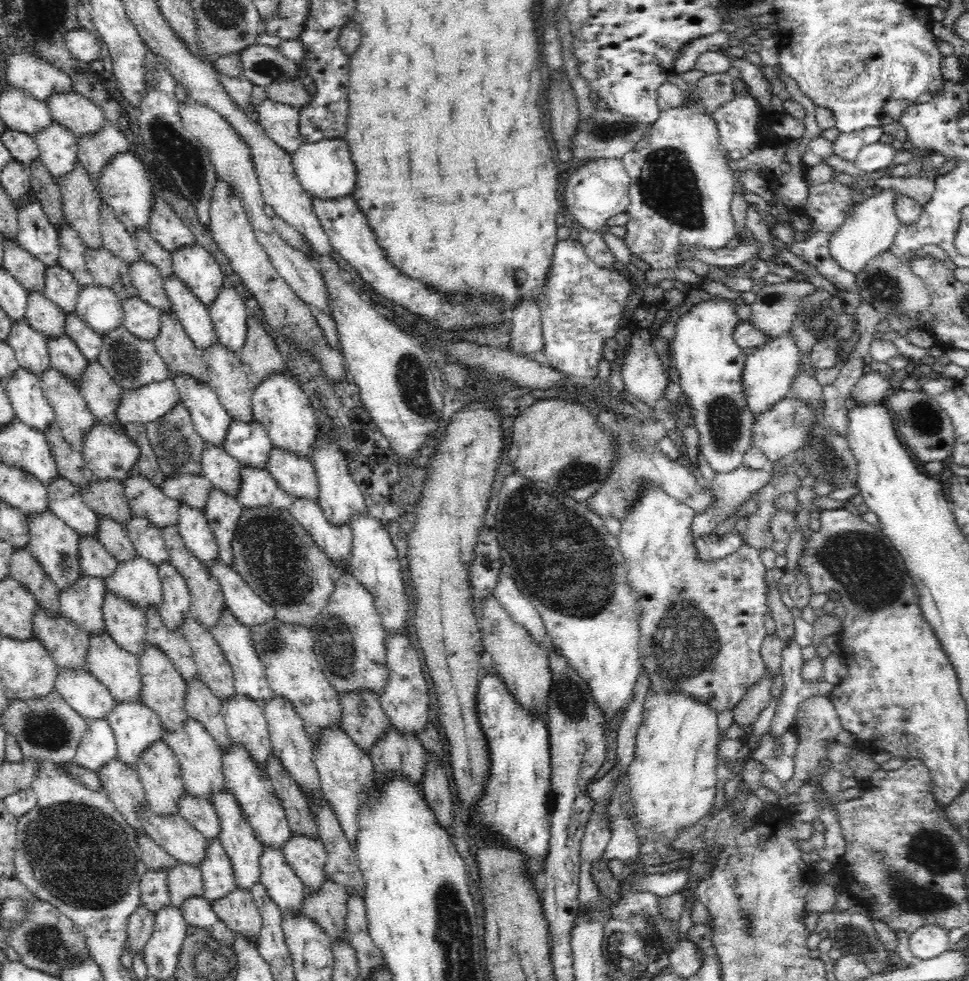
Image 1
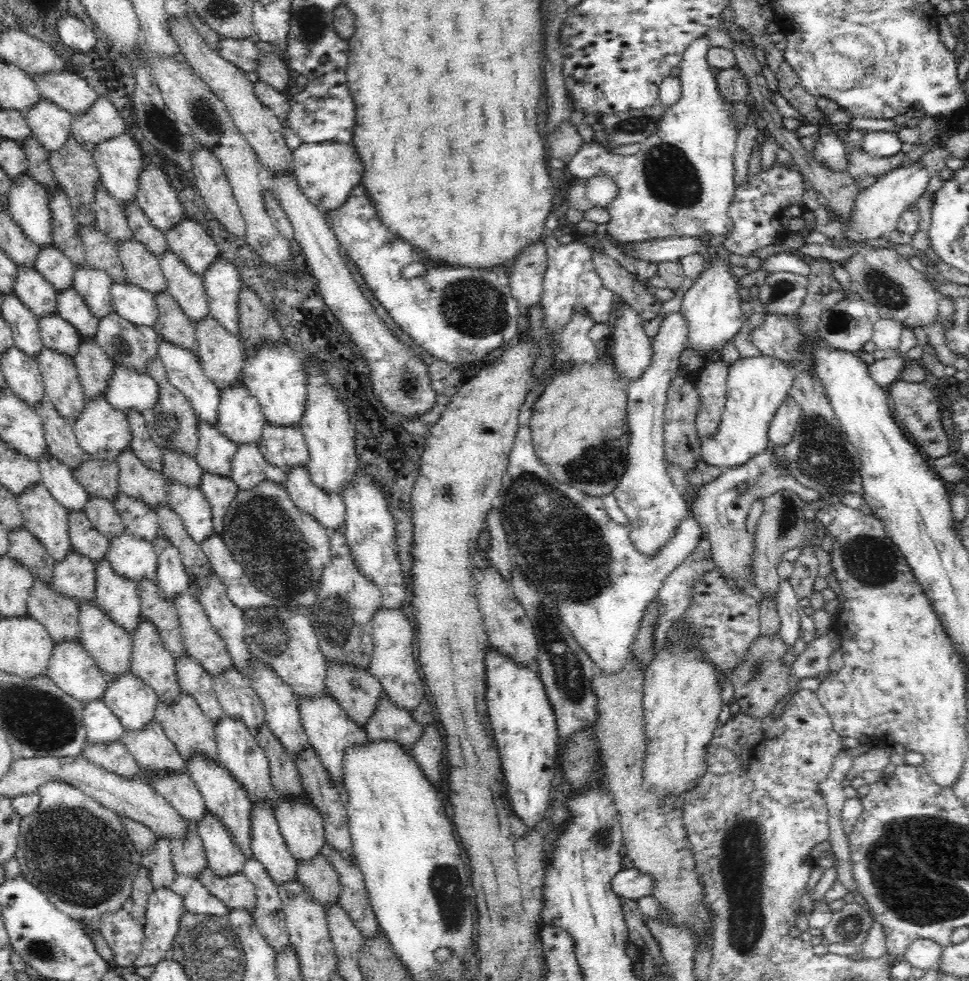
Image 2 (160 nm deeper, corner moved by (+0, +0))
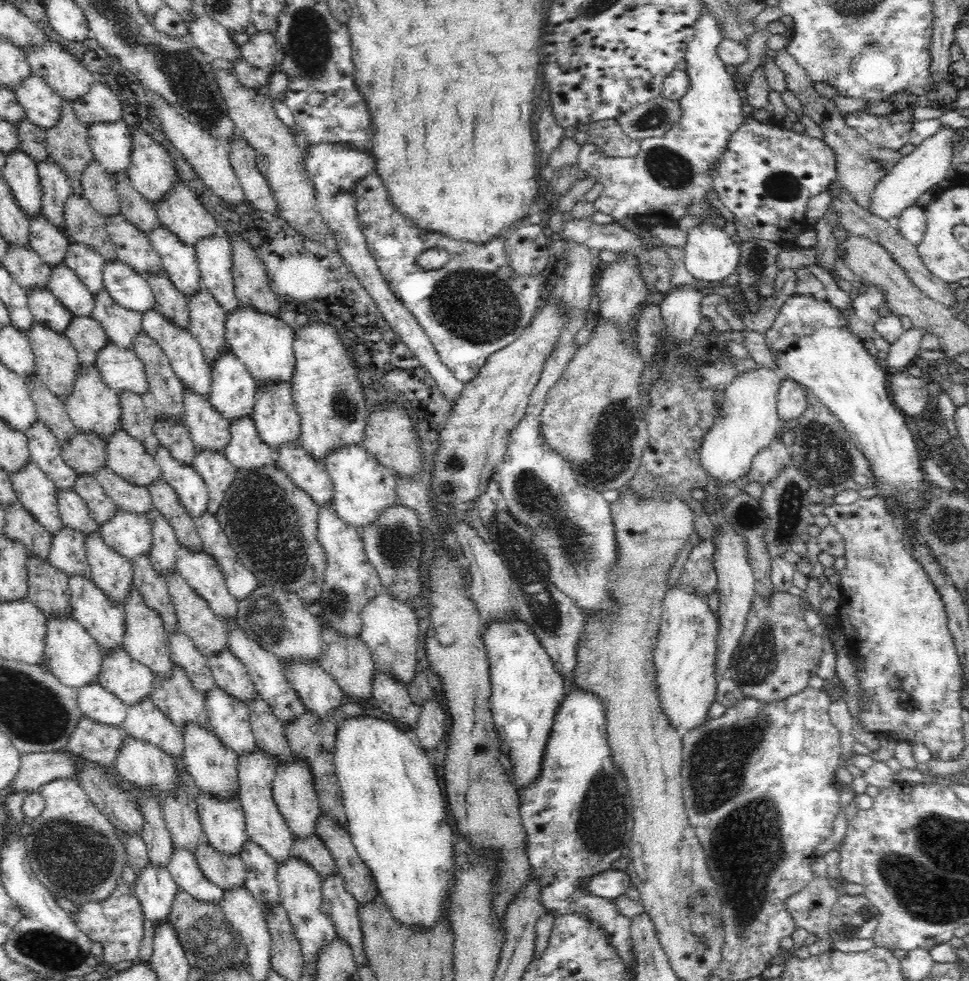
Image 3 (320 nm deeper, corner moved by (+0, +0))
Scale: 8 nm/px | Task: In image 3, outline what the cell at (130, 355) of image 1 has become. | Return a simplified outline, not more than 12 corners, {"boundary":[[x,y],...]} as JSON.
{"boundary":[[100,290],[91,317],[114,345],[133,349],[142,314]]}

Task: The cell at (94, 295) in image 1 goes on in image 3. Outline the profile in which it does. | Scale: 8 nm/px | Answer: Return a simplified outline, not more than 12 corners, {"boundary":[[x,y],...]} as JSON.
{"boundary":[[84,243],[64,257],[92,296],[104,289],[106,259]]}

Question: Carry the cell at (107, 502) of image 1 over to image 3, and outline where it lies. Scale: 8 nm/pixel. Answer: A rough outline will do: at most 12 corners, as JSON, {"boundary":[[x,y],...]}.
{"boundary":[[78,433],[61,447],[76,474],[94,476],[106,466],[106,443]]}

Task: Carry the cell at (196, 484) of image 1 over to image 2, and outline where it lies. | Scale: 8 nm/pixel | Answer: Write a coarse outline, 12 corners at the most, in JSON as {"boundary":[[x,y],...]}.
{"boundary":[[163,448],[162,477],[188,486],[201,483],[198,461]]}

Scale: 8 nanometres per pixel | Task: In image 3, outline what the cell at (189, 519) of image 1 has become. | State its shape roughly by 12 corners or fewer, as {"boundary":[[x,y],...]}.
{"boundary":[[164,445],[153,454],[162,480],[193,520],[207,511],[209,492],[192,465]]}

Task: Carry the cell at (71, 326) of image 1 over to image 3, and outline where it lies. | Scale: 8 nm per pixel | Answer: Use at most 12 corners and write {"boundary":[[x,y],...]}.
{"boundary":[[65,261],[46,287],[72,316],[91,317],[95,298]]}

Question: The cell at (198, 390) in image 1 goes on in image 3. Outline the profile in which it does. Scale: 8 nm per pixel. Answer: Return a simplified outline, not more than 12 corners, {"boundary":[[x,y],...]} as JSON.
{"boundary":[[152,308],[142,327],[174,373],[209,398],[210,366],[192,333]]}

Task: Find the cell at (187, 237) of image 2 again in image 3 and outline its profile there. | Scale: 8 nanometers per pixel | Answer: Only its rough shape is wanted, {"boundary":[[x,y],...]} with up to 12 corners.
{"boundary":[[178,176],[154,207],[161,224],[195,248],[219,230]]}

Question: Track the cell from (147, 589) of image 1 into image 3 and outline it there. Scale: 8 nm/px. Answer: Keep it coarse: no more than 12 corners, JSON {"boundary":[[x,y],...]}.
{"boundary":[[118,509],[100,528],[106,545],[134,564],[150,556],[144,515]]}

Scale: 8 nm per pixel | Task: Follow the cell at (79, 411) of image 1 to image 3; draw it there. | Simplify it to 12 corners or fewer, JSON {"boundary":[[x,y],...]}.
{"boundary":[[33,321],[35,374],[65,402],[81,368],[65,334]]}

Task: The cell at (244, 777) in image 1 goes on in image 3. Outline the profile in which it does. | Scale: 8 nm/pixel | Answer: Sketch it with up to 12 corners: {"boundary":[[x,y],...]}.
{"boundary":[[205,694],[211,730],[238,756],[256,747],[247,704]]}

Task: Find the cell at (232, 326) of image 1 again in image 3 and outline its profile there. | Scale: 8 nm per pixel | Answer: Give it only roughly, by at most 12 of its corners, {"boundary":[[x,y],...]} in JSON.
{"boundary":[[231,241],[195,244],[202,284],[227,314],[239,308]]}

